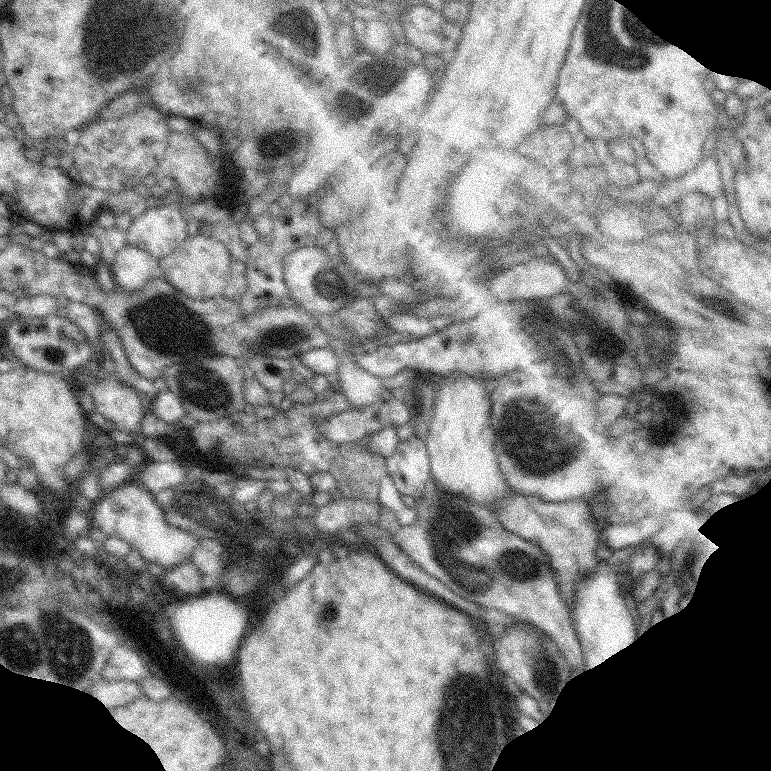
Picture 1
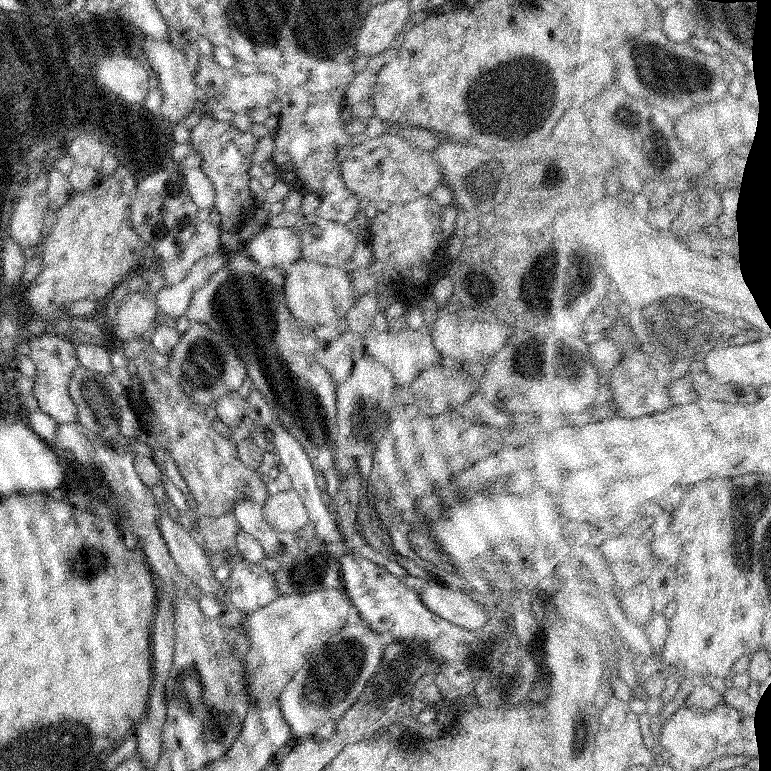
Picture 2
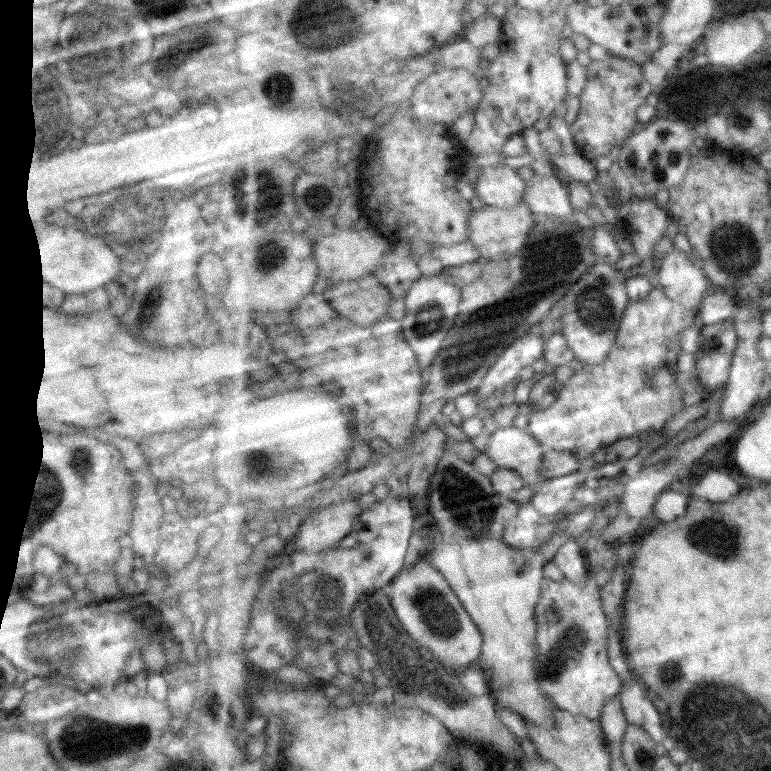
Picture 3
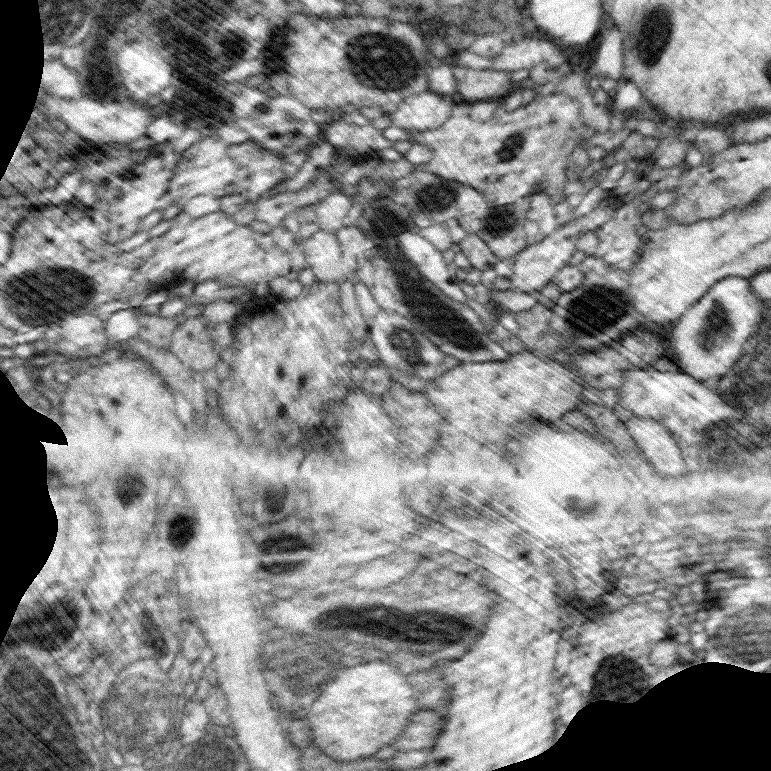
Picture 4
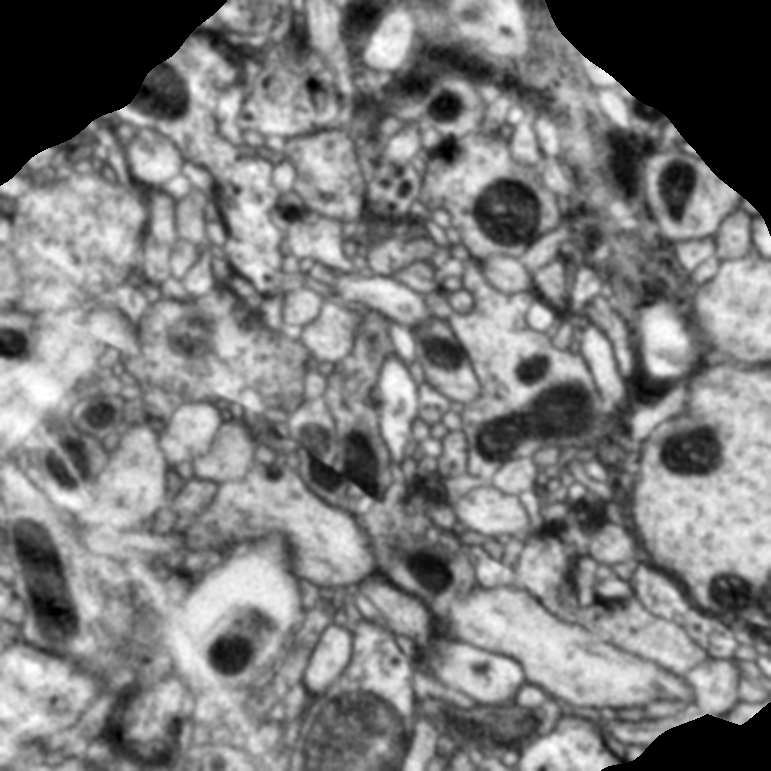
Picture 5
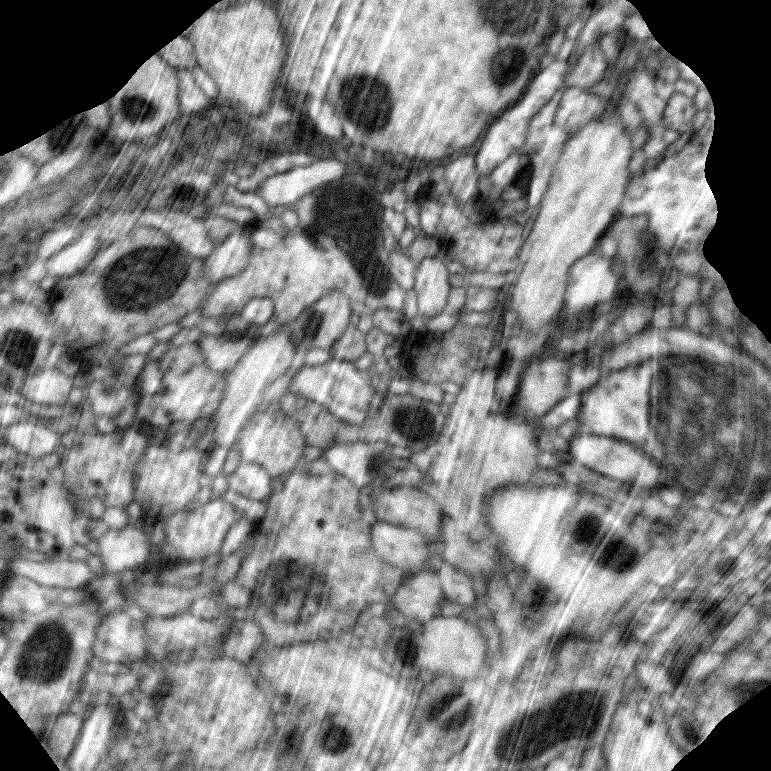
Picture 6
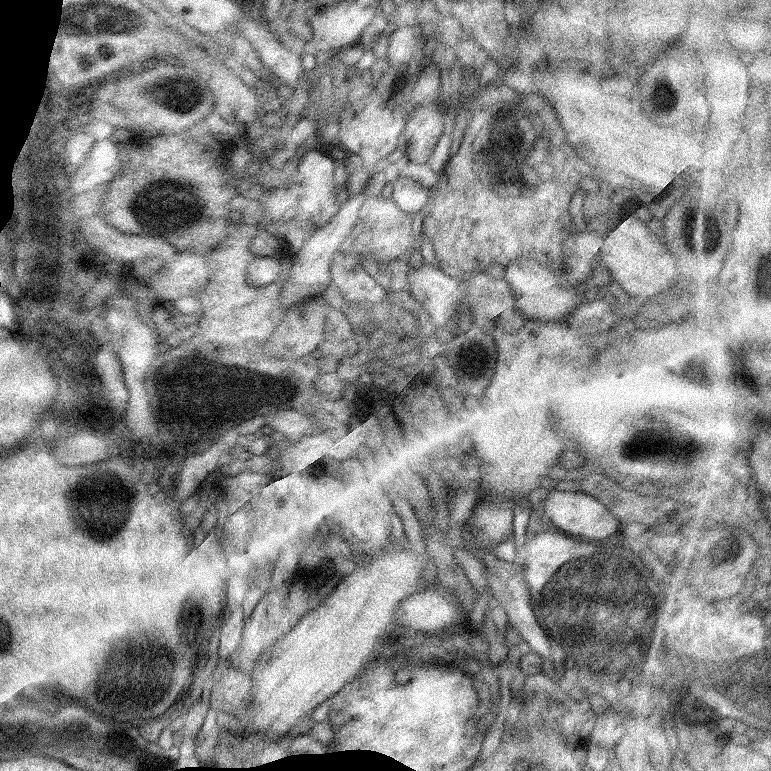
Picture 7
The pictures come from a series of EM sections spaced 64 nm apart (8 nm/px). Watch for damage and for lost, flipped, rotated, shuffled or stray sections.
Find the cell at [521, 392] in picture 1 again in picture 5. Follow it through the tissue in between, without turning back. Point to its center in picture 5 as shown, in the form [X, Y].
[489, 678]

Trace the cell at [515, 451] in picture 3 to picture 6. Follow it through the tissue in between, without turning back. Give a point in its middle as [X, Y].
[432, 283]

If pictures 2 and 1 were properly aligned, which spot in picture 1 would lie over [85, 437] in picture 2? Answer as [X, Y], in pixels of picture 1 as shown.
[225, 545]

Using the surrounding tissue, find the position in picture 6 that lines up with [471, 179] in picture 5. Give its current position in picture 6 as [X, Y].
[99, 321]

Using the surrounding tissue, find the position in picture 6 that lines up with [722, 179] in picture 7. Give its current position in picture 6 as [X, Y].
[424, 756]

